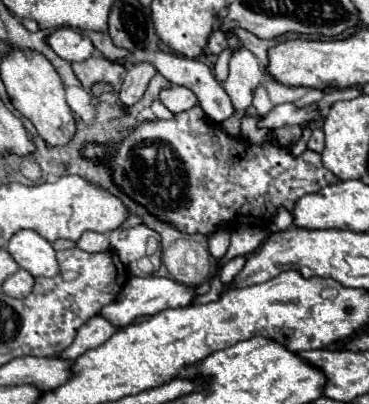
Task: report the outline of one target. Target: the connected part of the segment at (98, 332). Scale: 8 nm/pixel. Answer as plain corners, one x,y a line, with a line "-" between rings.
96,315
92,317
88,323
84,323
74,339
74,343
62,351
60,357
66,357
66,359
72,359
76,361
76,357
84,355
86,351
90,349
96,349
100,345
104,345
104,341
108,341
108,337
112,337
112,333
116,333
120,327
112,325
108,319
104,319
102,315

